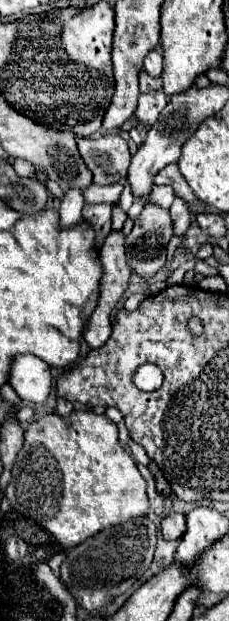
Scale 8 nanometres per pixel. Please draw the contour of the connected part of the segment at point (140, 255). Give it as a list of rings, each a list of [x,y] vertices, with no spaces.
[[[147,203],[141,211],[141,215],[135,219],[133,231],[127,235],[125,241],[125,251],[127,251],[127,263],[135,273],[141,277],[153,277],[167,259],[167,243],[173,237],[173,219],[169,209],[163,209],[155,203]]]

